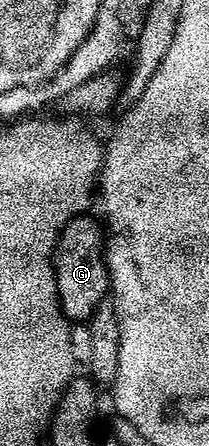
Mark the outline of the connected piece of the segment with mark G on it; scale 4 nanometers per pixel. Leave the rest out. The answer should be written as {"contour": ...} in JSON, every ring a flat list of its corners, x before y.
{"contour":[[75,215,71,221,66,222,62,234,58,236,58,244,53,246,52,256,54,258,54,278,58,288,58,303,62,314,70,323,89,322,90,316,100,307,100,303,107,300,109,291,112,289,112,273,108,268,108,261,102,258,102,237,104,241,104,229,87,215]]}

